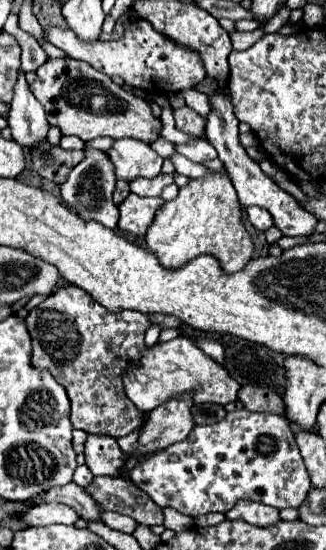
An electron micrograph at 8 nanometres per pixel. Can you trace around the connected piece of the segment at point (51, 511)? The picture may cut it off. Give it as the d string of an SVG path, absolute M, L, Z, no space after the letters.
M41 503L21 511L19 519L27 527L41 527L41 525L53 525L53 523L73 525L79 519L79 515L63 503Z

